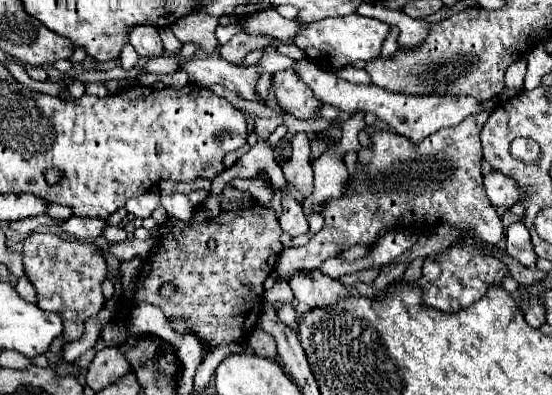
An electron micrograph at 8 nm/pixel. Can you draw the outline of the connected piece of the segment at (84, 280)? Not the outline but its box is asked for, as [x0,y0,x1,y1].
[23,232,107,362]

